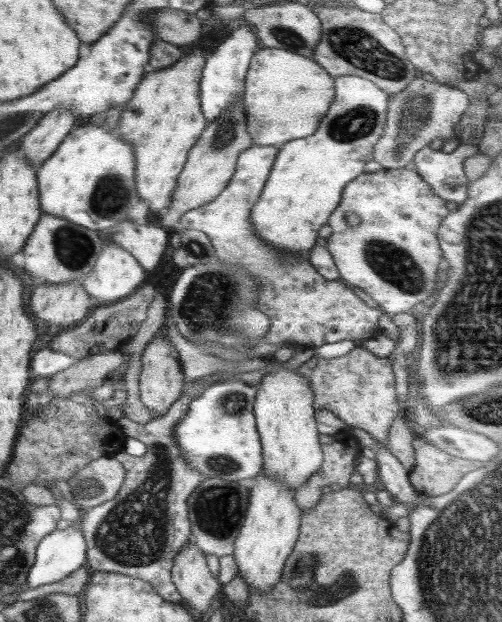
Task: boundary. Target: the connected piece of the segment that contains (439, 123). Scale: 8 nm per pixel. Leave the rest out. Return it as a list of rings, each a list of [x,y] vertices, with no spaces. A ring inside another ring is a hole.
[[[423,78],[414,79],[404,91],[389,95],[386,125],[372,149],[372,158],[384,168],[402,168],[413,160],[418,150],[429,146],[434,140],[459,139],[454,128],[468,104],[468,96],[462,90]]]

